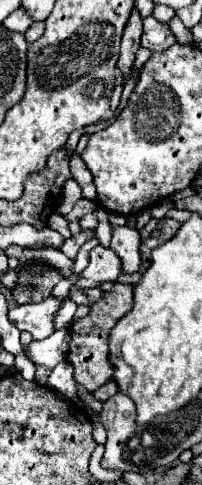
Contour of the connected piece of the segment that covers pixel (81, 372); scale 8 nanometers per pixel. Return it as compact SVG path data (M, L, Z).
M114 283L112 291L106 291L104 297L92 305L90 313L82 319L76 319L70 327L70 351L68 361L74 365L74 379L76 383L84 385L88 391L96 391L106 381L112 379L112 365L108 363L108 335L110 329L116 325L116 321L132 309L132 285Z

